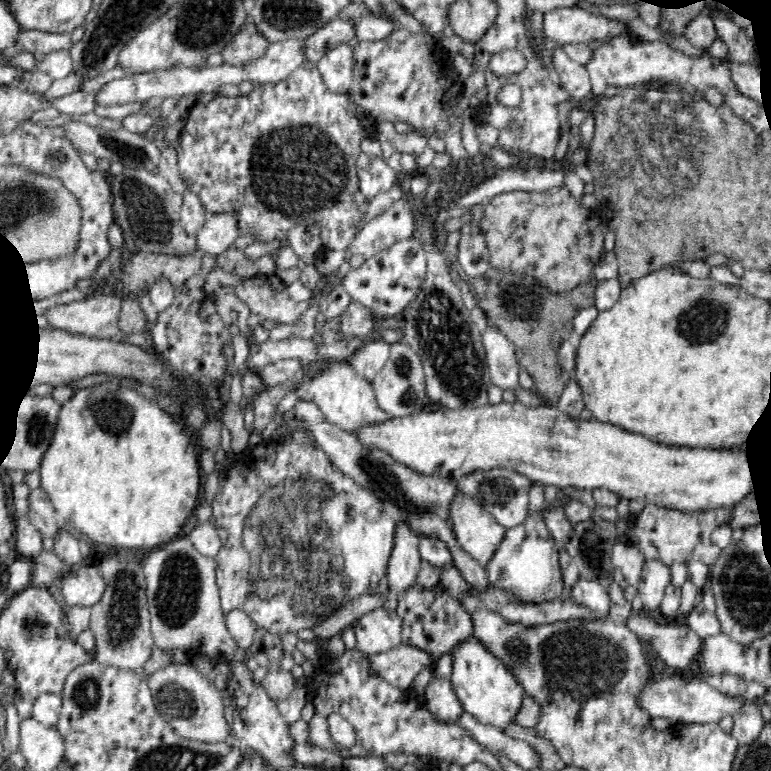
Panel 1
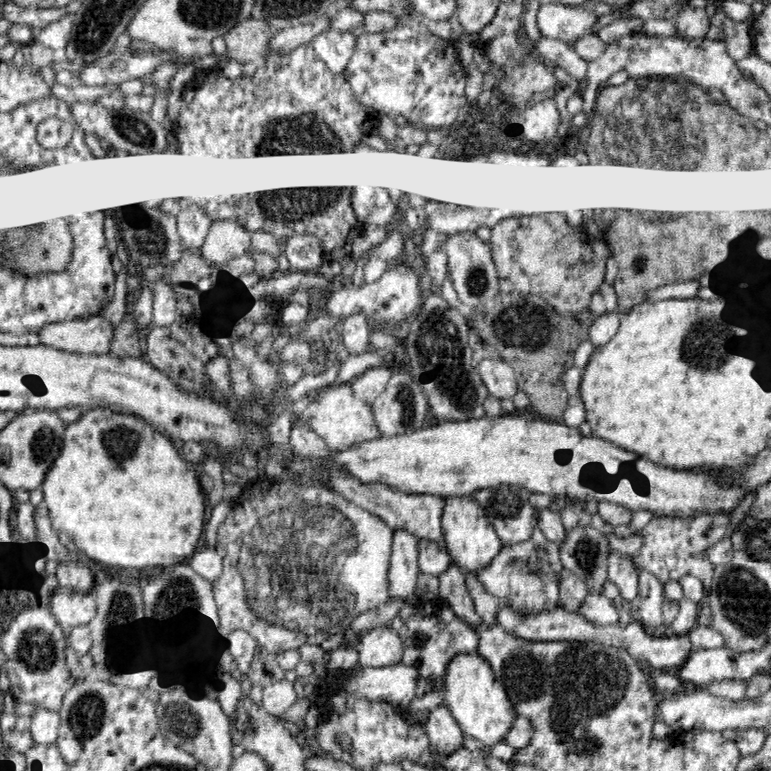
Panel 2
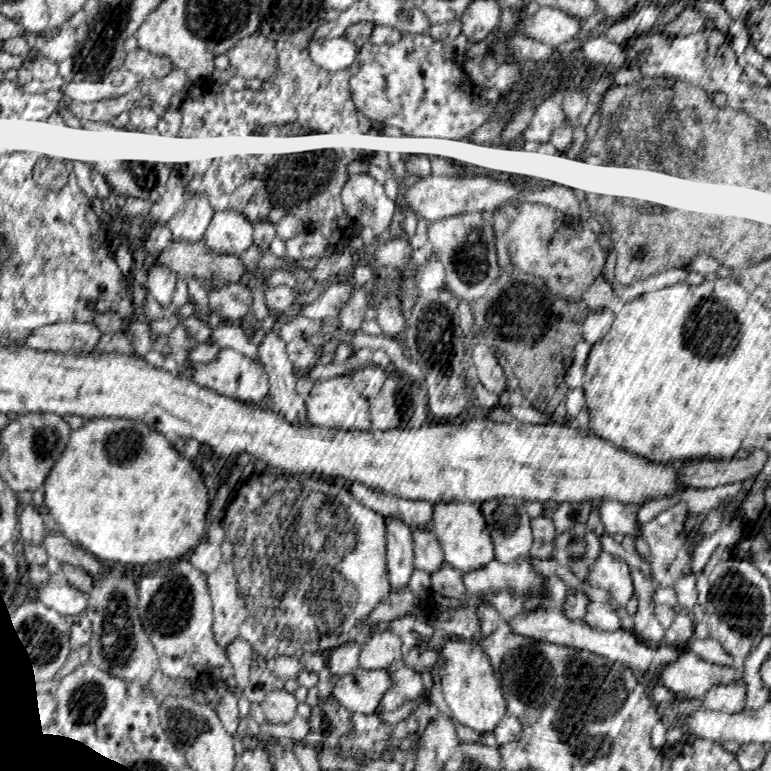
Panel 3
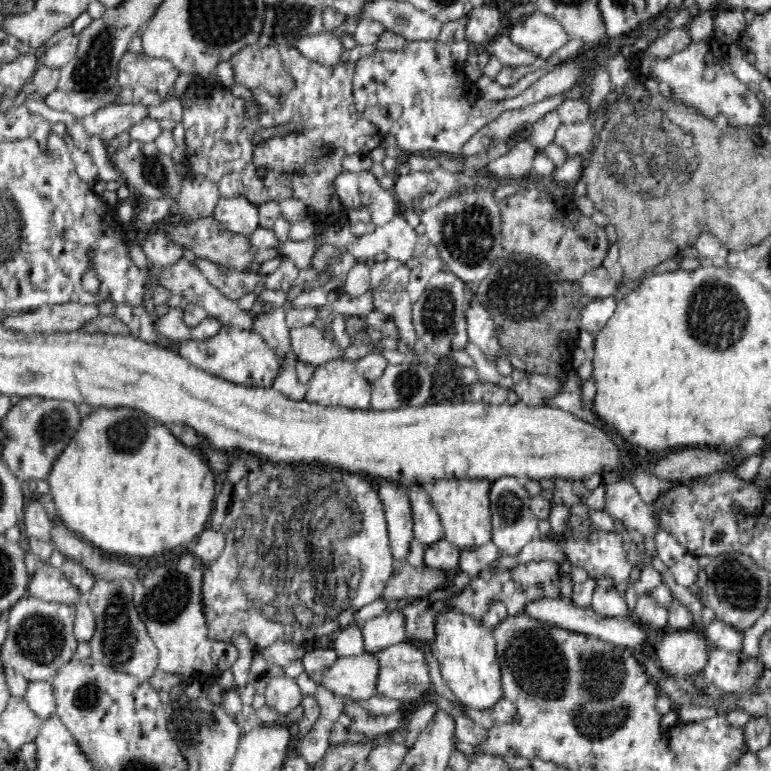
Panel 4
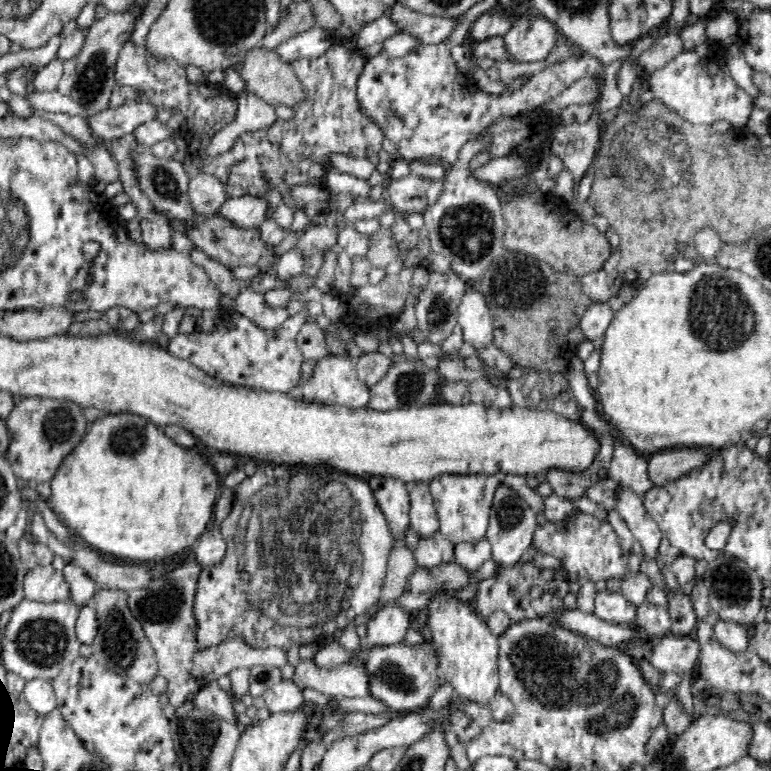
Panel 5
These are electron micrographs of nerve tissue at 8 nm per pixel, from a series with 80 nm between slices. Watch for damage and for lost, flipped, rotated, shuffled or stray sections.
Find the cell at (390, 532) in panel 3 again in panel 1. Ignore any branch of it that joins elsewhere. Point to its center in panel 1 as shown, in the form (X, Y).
(403, 567)

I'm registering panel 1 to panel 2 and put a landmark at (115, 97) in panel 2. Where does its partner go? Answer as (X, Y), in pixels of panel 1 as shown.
(116, 121)

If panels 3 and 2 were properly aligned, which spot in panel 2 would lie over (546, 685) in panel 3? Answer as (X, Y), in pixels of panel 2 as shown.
(548, 686)

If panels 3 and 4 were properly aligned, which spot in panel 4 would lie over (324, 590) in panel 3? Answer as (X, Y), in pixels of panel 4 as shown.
(326, 573)

